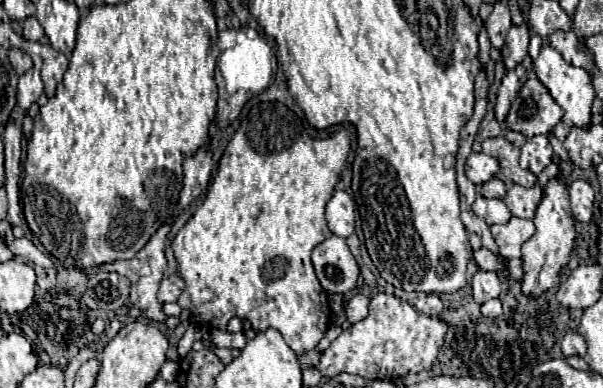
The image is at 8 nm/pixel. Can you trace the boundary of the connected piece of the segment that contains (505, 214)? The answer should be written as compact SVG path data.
M478 195L472 209L480 219L486 221L486 225L496 225L496 223L502 225L502 223L508 223L512 217L512 213L508 211L502 199L486 199L482 195Z

